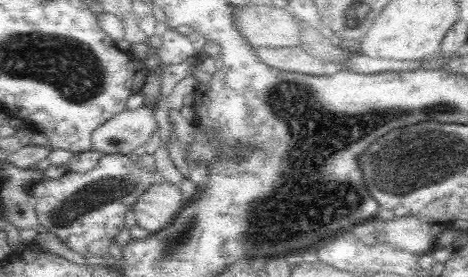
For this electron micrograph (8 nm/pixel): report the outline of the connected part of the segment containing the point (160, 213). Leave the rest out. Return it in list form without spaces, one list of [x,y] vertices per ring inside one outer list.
[[[158,181],[136,201],[136,223],[150,233],[172,222],[184,206],[178,185]]]

